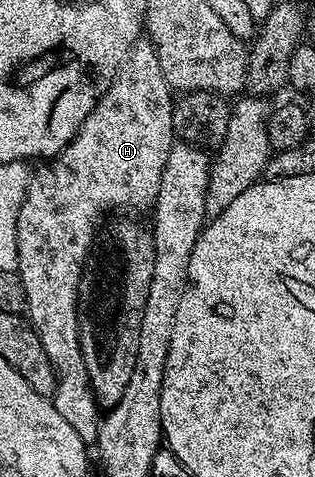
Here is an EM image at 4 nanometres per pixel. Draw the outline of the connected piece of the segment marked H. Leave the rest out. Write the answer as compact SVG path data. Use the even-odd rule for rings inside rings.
M145 36L137 38L135 44L131 44L131 48L127 48L127 56L123 56L123 60L119 64L119 68L115 72L115 76L111 80L107 92L103 92L103 96L95 104L93 111L85 117L83 124L77 129L77 135L62 148L55 160L46 161L44 164L38 165L41 166L38 170L34 169L32 171L29 179L29 187L25 193L25 199L19 208L19 216L17 217L16 272L21 277L21 283L25 289L27 321L33 327L33 331L39 336L39 344L43 344L43 352L47 352L47 360L51 360L53 371L57 373L57 387L54 388L51 395L53 407L57 409L59 416L63 416L63 420L67 420L67 424L71 424L71 428L75 428L79 440L83 440L86 444L96 443L103 414L98 407L97 397L93 395L93 386L89 382L87 364L83 360L81 341L79 340L79 320L77 319L77 289L79 288L79 280L81 279L81 273L83 272L86 261L95 246L95 235L99 230L97 221L108 210L121 210L117 212L133 212L129 210L148 211L153 203L157 201L157 197L159 196L159 180L163 180L163 168L167 164L167 156L175 144L175 135L173 132L174 101L174 95L171 93L167 80L163 76L163 68L159 68L159 58L155 56L155 48L152 42Z

